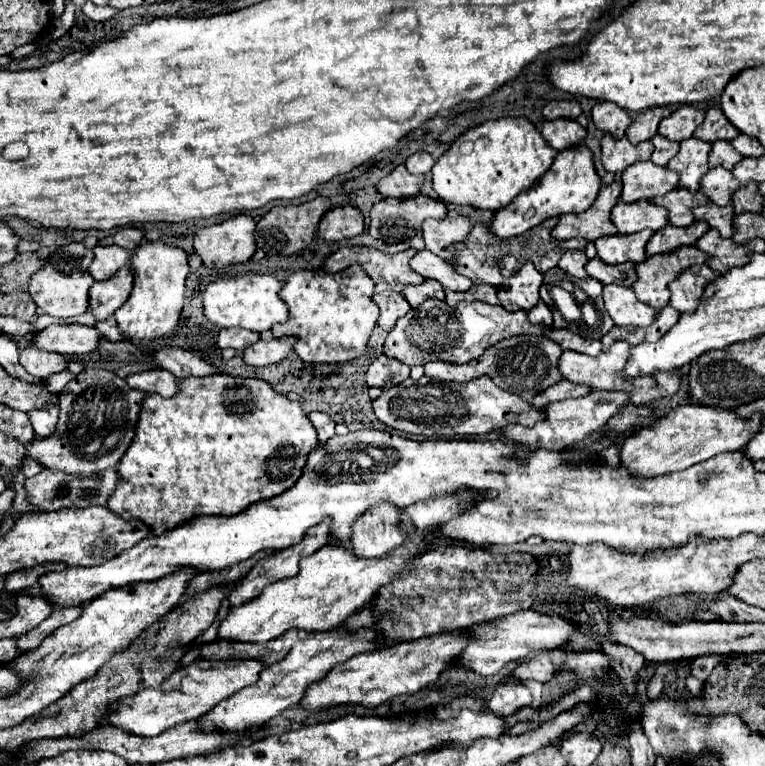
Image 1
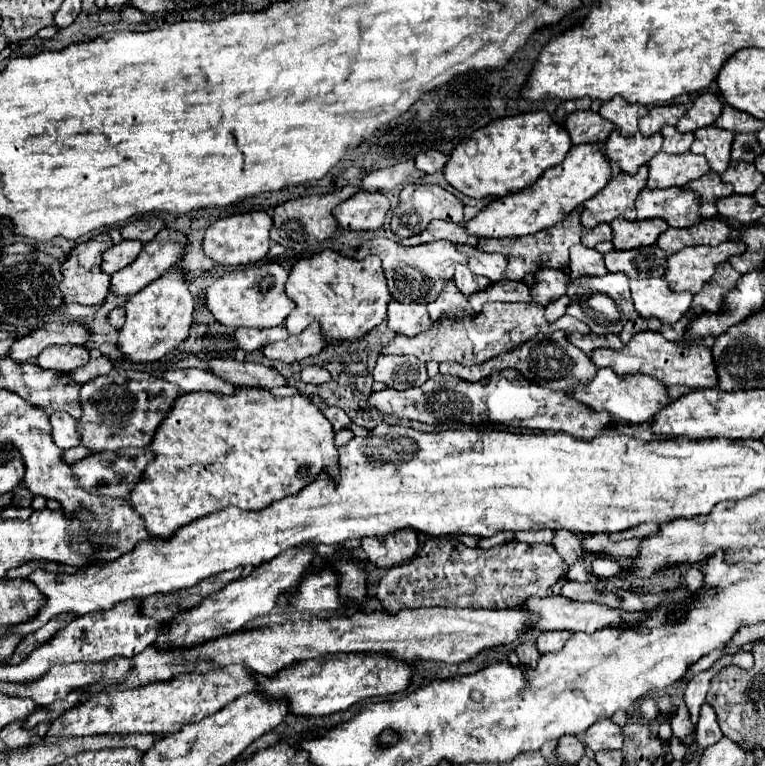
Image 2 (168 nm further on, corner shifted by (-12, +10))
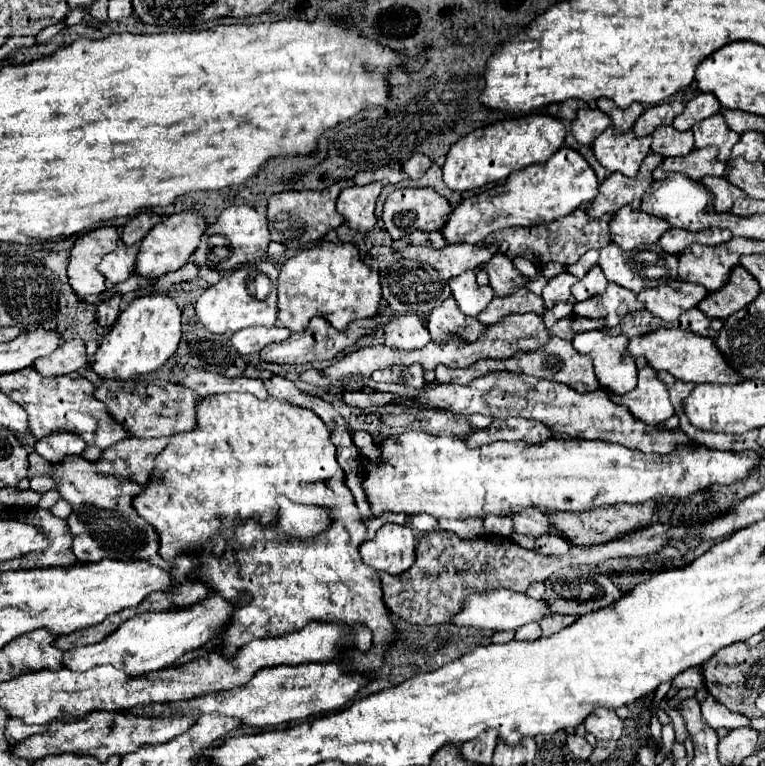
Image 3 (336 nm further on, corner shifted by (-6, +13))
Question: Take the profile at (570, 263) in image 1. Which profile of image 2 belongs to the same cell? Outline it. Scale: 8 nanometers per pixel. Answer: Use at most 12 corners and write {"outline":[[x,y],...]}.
{"outline":[[584,245],[570,249],[570,275],[604,275],[602,253]]}

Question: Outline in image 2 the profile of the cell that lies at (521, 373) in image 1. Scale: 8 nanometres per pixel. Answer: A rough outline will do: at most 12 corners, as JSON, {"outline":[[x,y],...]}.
{"outline":[[564,331],[534,339],[464,367],[440,363],[440,373],[480,381],[516,369],[546,389],[572,389],[596,367]]}

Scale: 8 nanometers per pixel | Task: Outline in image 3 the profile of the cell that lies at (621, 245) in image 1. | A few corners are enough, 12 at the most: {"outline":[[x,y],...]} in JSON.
{"outline":[[630,206],[610,222],[612,242],[624,250],[654,244],[672,226]]}

